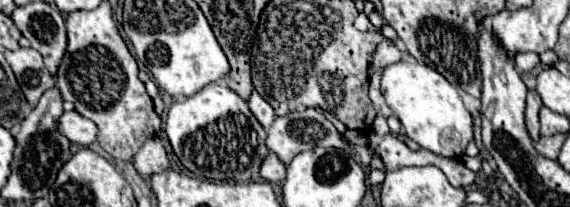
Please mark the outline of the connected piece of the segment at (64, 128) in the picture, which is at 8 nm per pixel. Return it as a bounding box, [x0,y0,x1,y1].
[58,112,98,146]

